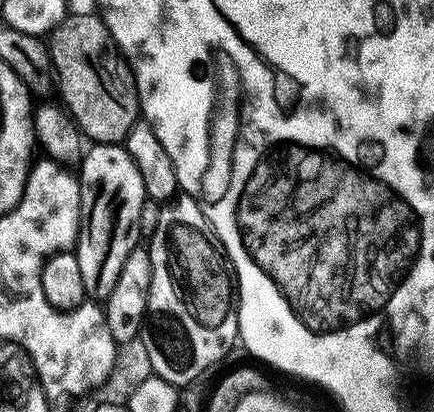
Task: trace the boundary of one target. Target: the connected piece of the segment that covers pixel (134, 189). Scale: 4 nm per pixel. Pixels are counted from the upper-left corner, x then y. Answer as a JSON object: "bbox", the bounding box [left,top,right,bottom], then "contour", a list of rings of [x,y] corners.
{"bbox":[74,142,146,304],"contour":[[[110,142],[92,144],[85,149],[84,157],[78,167],[80,179],[80,237],[76,239],[74,253],[78,260],[78,268],[82,272],[82,284],[86,284],[86,295],[93,303],[103,304],[108,301],[110,292],[114,292],[114,284],[118,284],[118,275],[122,272],[122,264],[126,264],[126,256],[138,245],[136,229],[140,226],[140,213],[144,210],[146,195],[142,188],[142,176],[138,176],[138,168],[128,155],[123,145]]]}

